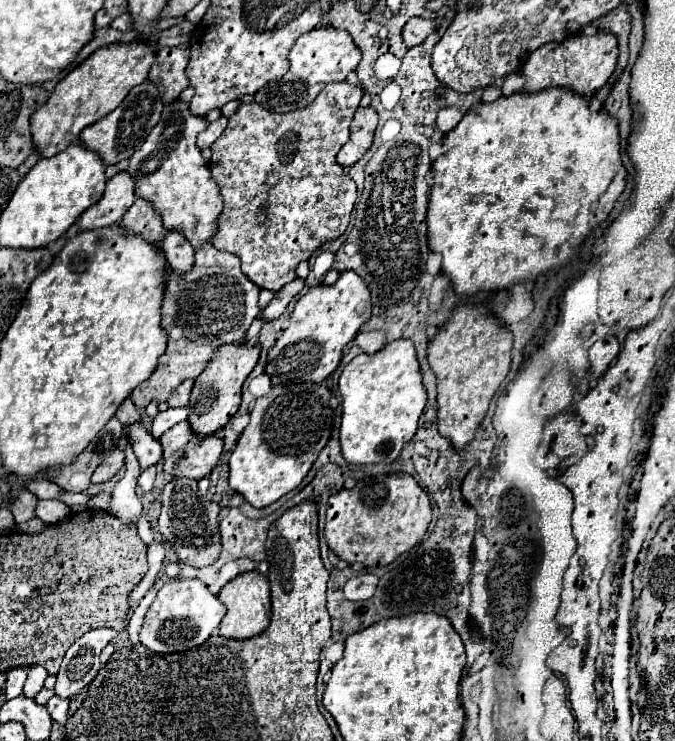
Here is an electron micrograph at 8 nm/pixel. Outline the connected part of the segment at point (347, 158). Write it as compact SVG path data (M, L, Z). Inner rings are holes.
M358 108L350 126L350 140L340 148L336 160L340 166L354 166L372 146L378 114L374 108Z

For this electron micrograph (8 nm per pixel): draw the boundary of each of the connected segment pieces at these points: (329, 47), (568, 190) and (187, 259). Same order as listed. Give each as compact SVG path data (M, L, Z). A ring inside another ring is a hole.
M316 28L316 30L300 36L294 42L294 46L288 54L290 70L282 76L282 80L262 86L254 94L254 98L258 104L262 104L264 110L270 110L270 112L290 112L290 110L304 108L318 96L318 92L326 84L346 80L346 76L352 70L356 70L360 58L362 58L362 54L356 48L356 44L348 32L336 30L336 28Z
M546 88L534 94L514 92L510 96L500 96L490 104L482 102L478 108L472 108L454 130L450 130L444 136L442 148L444 154L432 164L434 180L430 188L430 202L426 216L428 240L430 240L430 250L442 254L442 272L452 278L452 286L458 294L474 294L476 290L510 290L512 284L518 280L526 280L526 278L532 280L536 276L540 278L542 274L564 266L572 256L576 256L578 244L582 244L582 240L590 234L590 230L608 218L610 210L614 208L626 184L626 168L620 158L618 120L604 110L592 112L586 96L564 88Z
M166 234L162 242L164 256L176 276L184 276L194 266L194 250L184 242L182 234Z

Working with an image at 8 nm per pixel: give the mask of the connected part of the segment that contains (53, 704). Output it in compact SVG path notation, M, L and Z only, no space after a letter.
M52 696L46 704L52 720L56 720L58 724L66 724L68 722L68 702L70 700L64 700L60 696Z

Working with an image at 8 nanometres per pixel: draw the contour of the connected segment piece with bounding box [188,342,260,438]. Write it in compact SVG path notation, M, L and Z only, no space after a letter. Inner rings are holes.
M236 342L232 346L222 346L222 350L216 352L216 358L206 366L204 374L196 378L190 396L190 416L188 416L190 428L196 436L206 438L218 432L236 414L242 402L242 384L248 378L248 374L254 370L258 362L258 354L260 354L258 346L250 346L242 342Z

